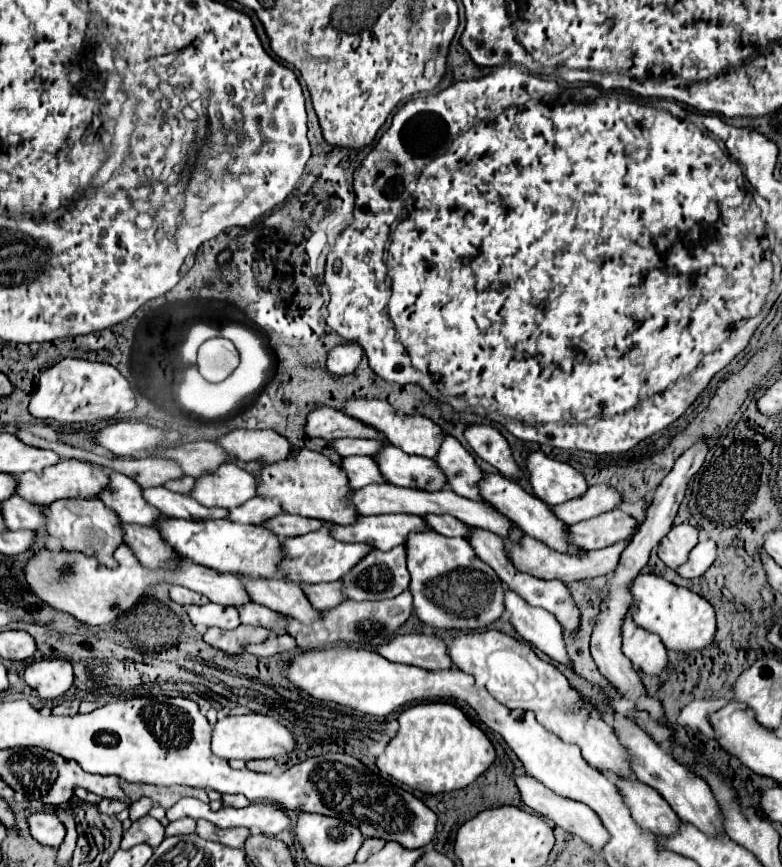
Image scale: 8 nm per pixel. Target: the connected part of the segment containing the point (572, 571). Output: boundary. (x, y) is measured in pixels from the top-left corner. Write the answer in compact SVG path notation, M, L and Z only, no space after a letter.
M522 535L520 541L510 541L510 539L504 539L504 551L506 551L506 557L510 559L510 563L518 569L518 571L524 571L524 573L530 573L534 577L540 577L540 579L560 579L564 583L570 583L570 581L578 581L578 579L586 579L586 577L596 577L596 575L610 575L614 569L616 569L616 563L618 563L618 557L620 553L624 551L628 541L618 541L614 545L608 545L604 549L598 549L598 551L584 551L584 553L560 553L560 551L554 551L550 549L548 545L540 543L538 539L530 537L530 535Z

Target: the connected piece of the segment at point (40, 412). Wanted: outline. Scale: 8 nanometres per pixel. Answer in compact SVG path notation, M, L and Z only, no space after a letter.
M66 357L40 375L38 391L32 395L28 411L38 419L54 419L60 423L102 421L116 413L126 413L136 407L134 391L120 371L108 363Z

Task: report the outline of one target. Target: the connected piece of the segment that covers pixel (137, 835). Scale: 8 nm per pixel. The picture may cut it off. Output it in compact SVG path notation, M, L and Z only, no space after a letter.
M146 815L146 817L134 821L128 831L124 831L120 848L128 850L130 847L134 847L134 845L146 843L152 849L156 849L162 843L162 839L164 839L164 827L160 825L160 821L156 821L154 817Z

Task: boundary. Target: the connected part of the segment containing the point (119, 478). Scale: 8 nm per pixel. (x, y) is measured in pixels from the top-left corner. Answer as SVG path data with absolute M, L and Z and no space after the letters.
M112 471L108 479L110 479L108 487L104 487L96 497L106 507L116 511L122 523L136 523L150 527L152 519L162 517L154 507L148 507L148 503L144 503L142 489L132 479L116 471Z

